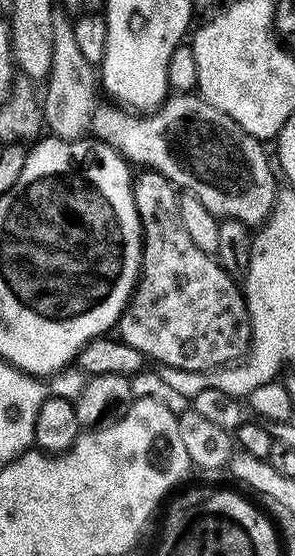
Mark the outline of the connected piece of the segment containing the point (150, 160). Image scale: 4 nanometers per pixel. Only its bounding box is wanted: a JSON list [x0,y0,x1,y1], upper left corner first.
[91,94,278,226]

